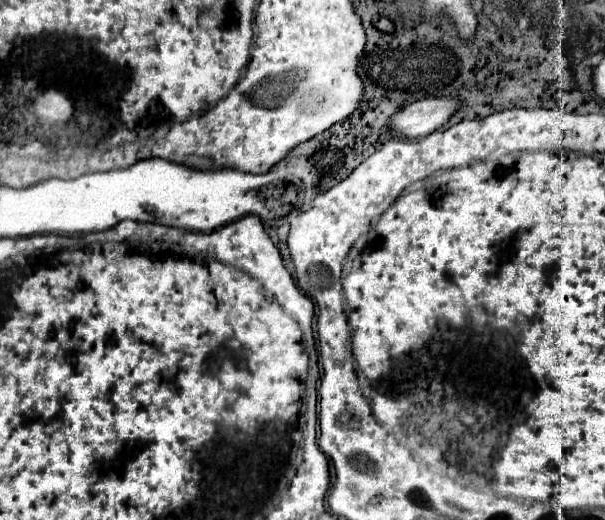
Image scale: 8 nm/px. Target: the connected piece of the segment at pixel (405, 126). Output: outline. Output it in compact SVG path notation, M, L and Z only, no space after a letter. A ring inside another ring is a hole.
M427 98L419 100L403 110L399 110L391 122L389 128L393 132L399 132L409 138L421 138L431 134L433 130L439 130L443 124L449 122L449 118L459 110L457 98Z

